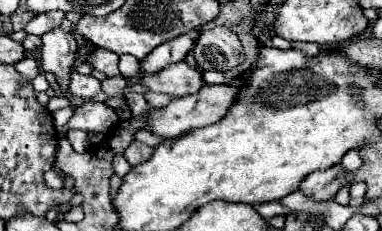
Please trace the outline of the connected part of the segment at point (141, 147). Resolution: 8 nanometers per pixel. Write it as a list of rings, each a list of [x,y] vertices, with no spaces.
[[[133,140],[131,146],[125,150],[123,156],[127,158],[127,162],[129,162],[131,166],[137,166],[137,164],[141,164],[141,162],[147,162],[147,160],[151,158],[151,154],[153,154],[153,150],[151,150],[149,146]]]

